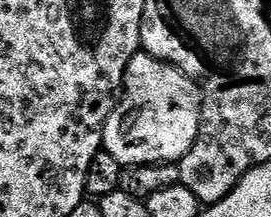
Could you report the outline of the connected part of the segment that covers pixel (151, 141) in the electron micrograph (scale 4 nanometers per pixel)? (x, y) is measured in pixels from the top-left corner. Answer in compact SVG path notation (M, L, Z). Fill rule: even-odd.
M138 53L125 70L125 82L113 112L105 123L103 150L111 153L122 167L147 165L148 163L177 163L189 152L201 128L201 92L197 84L186 77L178 67L164 63L144 53Z

